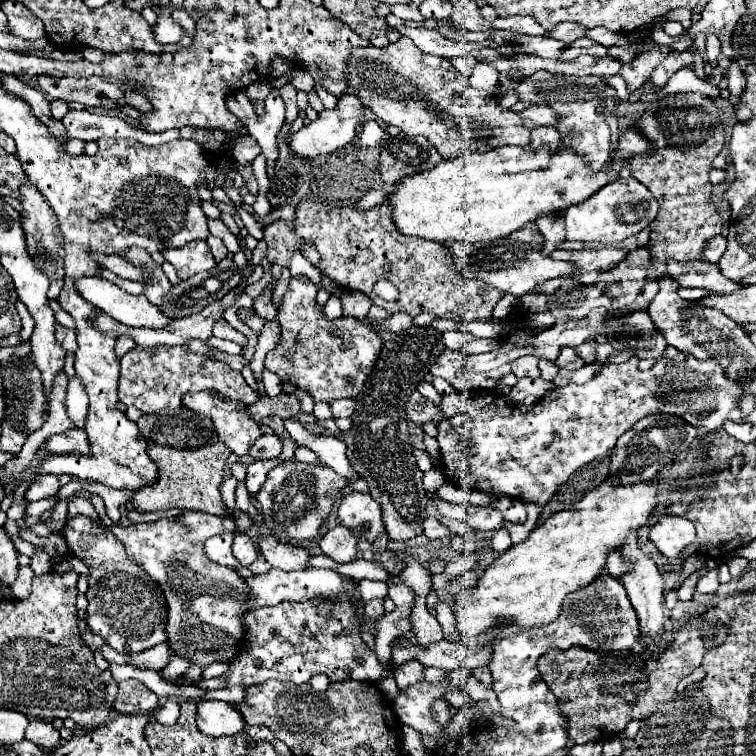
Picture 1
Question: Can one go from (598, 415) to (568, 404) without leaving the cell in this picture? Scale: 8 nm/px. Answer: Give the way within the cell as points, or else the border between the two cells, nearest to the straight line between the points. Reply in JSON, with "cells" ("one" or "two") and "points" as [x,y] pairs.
{"cells":"one","points":[[584,411]]}

